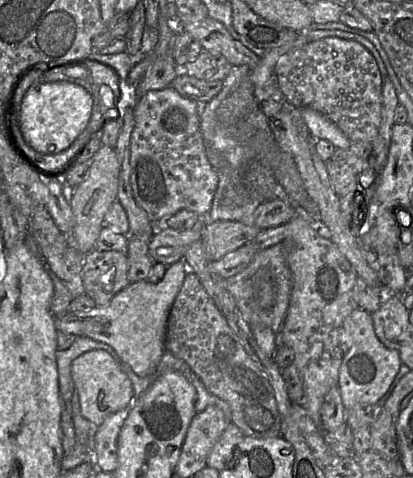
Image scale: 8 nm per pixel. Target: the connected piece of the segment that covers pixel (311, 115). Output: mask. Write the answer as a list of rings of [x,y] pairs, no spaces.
[[[302,108],[299,111],[307,128],[316,140],[327,140],[336,149],[350,148],[352,143],[347,136],[323,114],[309,108]]]

